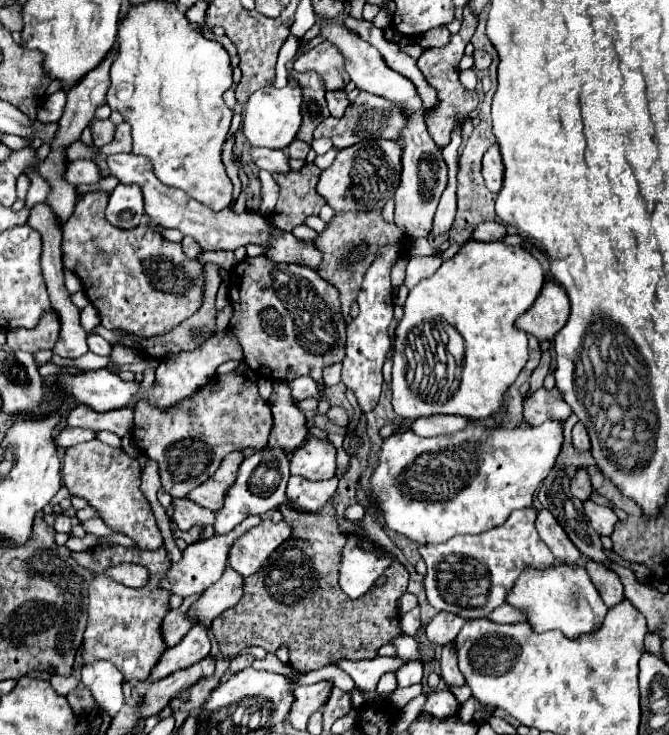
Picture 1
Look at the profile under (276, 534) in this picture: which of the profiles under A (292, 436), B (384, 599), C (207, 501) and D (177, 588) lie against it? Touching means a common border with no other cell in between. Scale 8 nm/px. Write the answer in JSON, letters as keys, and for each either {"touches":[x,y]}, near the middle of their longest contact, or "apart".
{"A":"apart","B":{"touches":[274,550]},"C":"apart","D":{"touches":[238,538]}}

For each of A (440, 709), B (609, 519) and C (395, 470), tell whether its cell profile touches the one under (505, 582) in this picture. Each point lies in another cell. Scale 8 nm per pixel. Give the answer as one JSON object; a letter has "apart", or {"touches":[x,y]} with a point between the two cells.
{"A":"apart","B":"apart","C":{"touches":[477,533]}}

